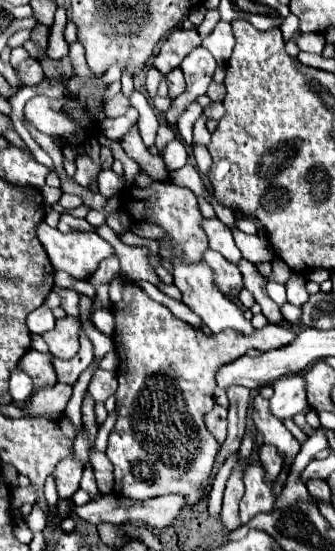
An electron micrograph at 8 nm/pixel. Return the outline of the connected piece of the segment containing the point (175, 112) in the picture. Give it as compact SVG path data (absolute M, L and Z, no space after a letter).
M198 48L194 52L190 52L184 62L180 64L184 76L186 76L186 92L178 98L172 100L172 106L168 112L164 112L166 116L166 122L170 126L176 126L178 124L178 118L180 114L188 108L190 102L194 102L200 94L206 94L206 88L208 84L212 82L212 76L214 76L214 70L216 70L216 60L214 56L206 50L206 48Z

